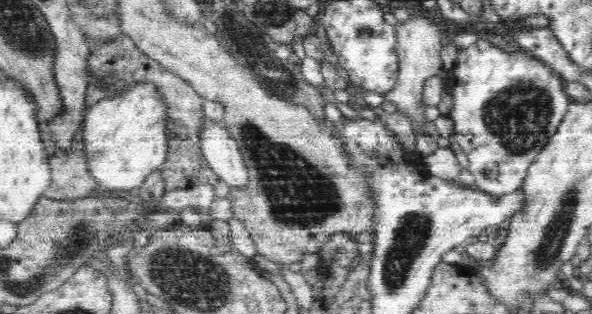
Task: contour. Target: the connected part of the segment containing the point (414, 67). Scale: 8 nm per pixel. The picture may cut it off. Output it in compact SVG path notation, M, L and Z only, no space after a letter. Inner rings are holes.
M412 16L405 21L395 21L397 44L395 47L399 59L398 82L394 89L384 96L386 101L396 105L398 113L403 113L415 126L420 127L427 123L425 117L426 103L422 102L423 87L430 77L438 75L442 69L442 29L431 23L423 16Z

